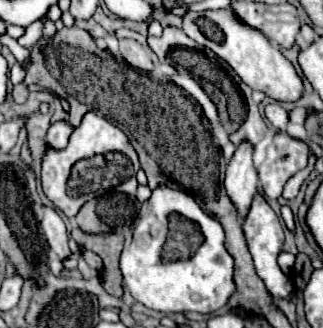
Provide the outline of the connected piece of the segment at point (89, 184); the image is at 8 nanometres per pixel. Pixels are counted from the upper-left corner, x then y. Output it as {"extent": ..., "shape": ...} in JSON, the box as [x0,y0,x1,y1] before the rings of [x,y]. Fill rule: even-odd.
{"extent":[42,113,138,219],"shape":[[[88,113],[82,119],[82,125],[74,129],[68,145],[60,151],[46,147],[42,155],[42,189],[44,195],[68,217],[74,219],[84,203],[90,199],[102,197],[104,193],[110,193],[112,189],[118,193],[130,193],[136,191],[136,171],[138,171],[138,155],[134,147],[130,145],[128,137],[108,119]],[[92,157],[104,159],[102,163],[88,163]]]}

